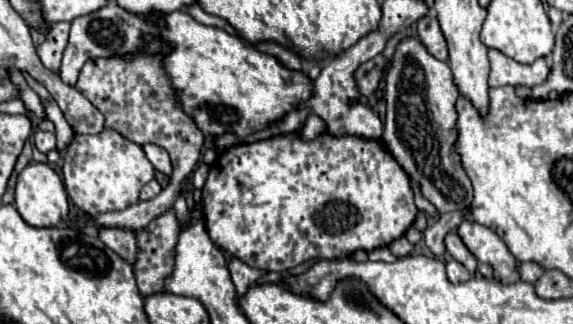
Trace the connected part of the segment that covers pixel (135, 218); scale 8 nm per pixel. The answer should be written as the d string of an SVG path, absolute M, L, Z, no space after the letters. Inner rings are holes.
M145 34L143 40L147 42L147 48L137 54L95 58L85 62L75 88L105 116L107 128L117 130L121 136L129 138L135 144L155 144L165 148L173 162L173 174L167 188L161 190L159 196L147 202L137 202L121 212L107 212L91 218L97 226L121 226L129 230L141 230L151 220L165 214L181 194L183 180L195 170L205 142L205 134L197 128L195 120L187 116L183 108L179 108L181 98L163 68L163 56L171 52L171 46L161 36L153 34Z

